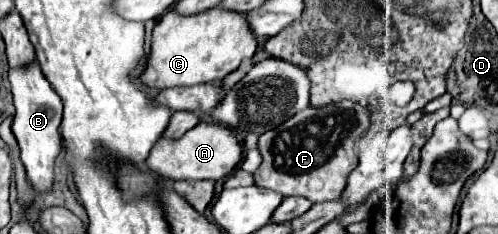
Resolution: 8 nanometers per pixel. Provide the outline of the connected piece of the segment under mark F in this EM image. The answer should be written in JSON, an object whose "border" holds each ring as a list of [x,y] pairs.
{"border":[[[341,100],[319,108],[307,106],[305,110],[299,110],[281,126],[259,138],[263,164],[255,172],[255,184],[285,196],[305,196],[315,204],[341,196],[347,186],[347,176],[359,164],[355,144],[367,134],[369,126],[369,108],[353,100]]]}

